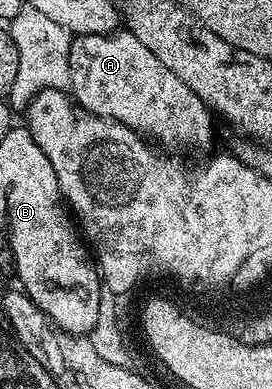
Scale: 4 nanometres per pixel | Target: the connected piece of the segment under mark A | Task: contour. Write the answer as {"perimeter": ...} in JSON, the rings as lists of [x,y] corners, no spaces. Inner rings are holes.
{"perimeter":[[[131,32],[75,35],[70,44],[70,80],[68,81],[68,86],[70,87],[71,97],[74,99],[76,105],[81,106],[83,110],[88,110],[92,114],[97,114],[103,118],[113,118],[115,122],[126,124],[129,128],[136,130],[142,136],[147,136],[153,143],[159,144],[161,147],[169,146],[169,148],[164,147],[169,151],[204,150],[212,142],[213,111],[205,106],[204,101],[202,101],[197,94],[190,92],[190,88],[186,88],[186,84],[182,84],[182,80],[178,80],[178,76],[174,76],[174,72],[170,72],[170,68],[166,68],[166,64],[162,64],[162,60],[158,60],[158,56],[154,56],[154,52],[150,52],[150,48],[146,48],[146,44],[142,44],[142,40],[138,40],[138,36],[134,36]]]}

